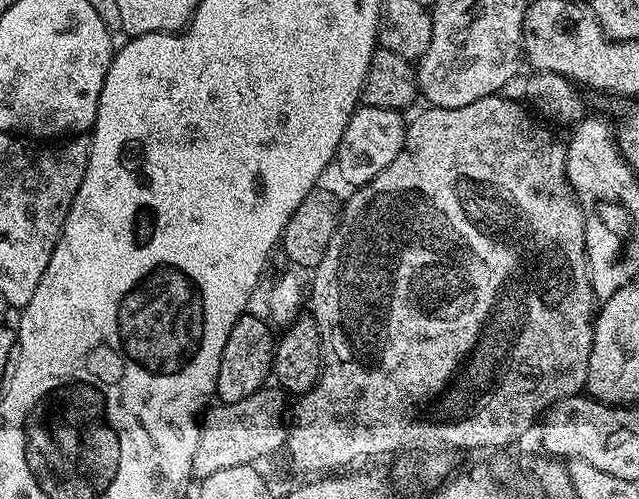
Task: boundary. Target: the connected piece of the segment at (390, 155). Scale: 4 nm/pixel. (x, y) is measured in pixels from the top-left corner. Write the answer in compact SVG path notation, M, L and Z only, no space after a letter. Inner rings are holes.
M362 105L355 109L352 119L348 119L348 127L344 127L344 135L340 139L336 169L350 187L367 185L373 177L380 175L396 155L400 155L400 147L404 147L407 118L399 110L385 109Z

